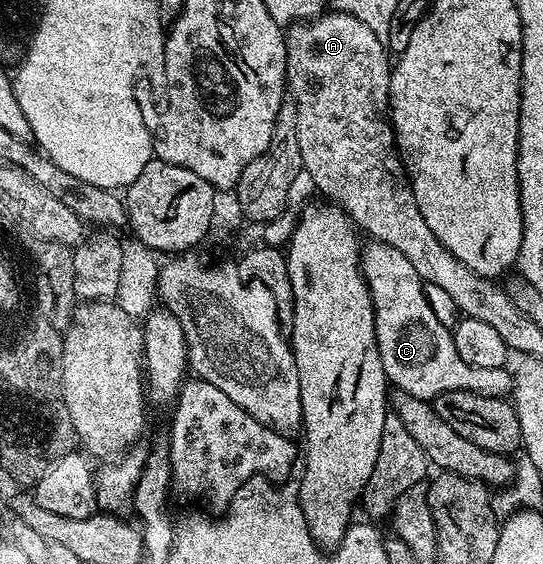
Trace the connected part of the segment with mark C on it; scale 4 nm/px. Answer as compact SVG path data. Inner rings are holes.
M377 241L369 244L359 252L358 262L372 299L376 351L389 384L395 390L429 401L442 393L466 390L507 396L512 390L512 377L504 367L479 371L458 357L451 330L434 317L430 301L426 301L425 282L416 278L414 265L390 245Z

